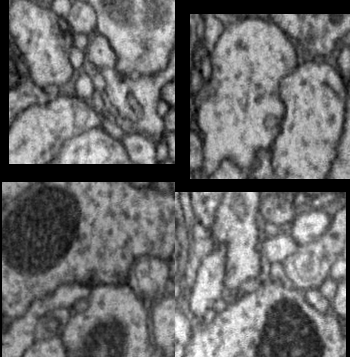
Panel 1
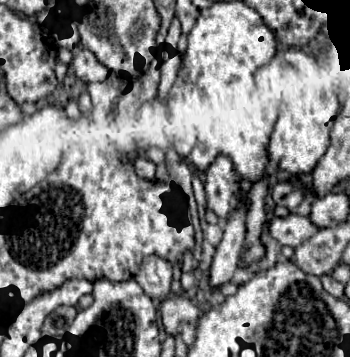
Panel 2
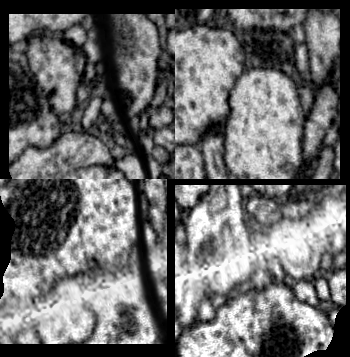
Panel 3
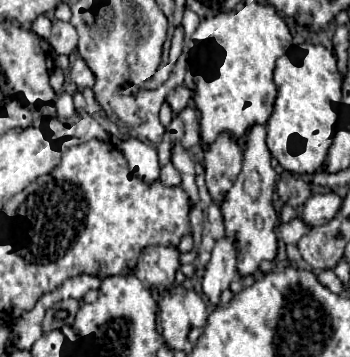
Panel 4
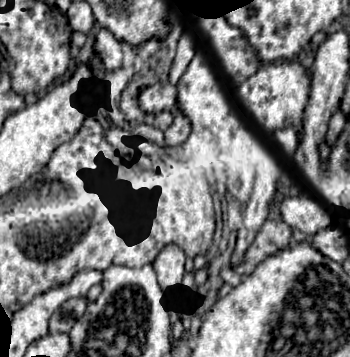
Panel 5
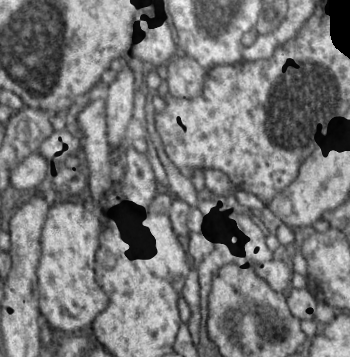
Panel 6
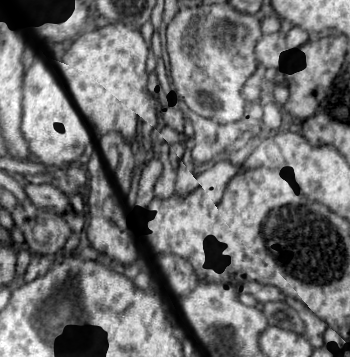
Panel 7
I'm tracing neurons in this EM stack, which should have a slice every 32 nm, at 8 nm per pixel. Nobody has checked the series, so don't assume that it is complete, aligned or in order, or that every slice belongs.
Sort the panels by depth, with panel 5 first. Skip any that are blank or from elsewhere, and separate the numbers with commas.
5, 2, 6, 1, 4, 7, 3

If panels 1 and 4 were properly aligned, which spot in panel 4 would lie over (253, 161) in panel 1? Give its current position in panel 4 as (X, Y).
(249, 142)

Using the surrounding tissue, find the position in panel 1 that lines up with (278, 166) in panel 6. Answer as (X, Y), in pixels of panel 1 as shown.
(79, 157)

